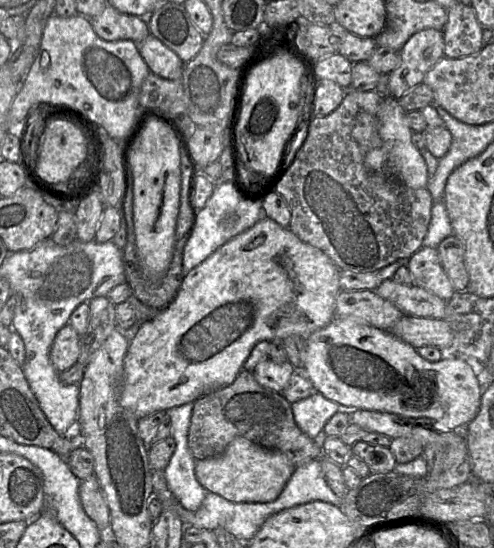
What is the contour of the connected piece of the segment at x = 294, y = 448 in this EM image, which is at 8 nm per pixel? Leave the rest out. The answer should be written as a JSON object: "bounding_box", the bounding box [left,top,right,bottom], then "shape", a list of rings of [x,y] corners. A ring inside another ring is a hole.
{"bounding_box":[188,368,323,467],"shape":[[[244,368],[233,383],[209,392],[194,401],[188,446],[196,460],[222,454],[230,442],[242,436],[264,448],[279,450],[298,467],[323,455],[320,444],[296,424],[291,403],[282,393],[263,387]]]}

